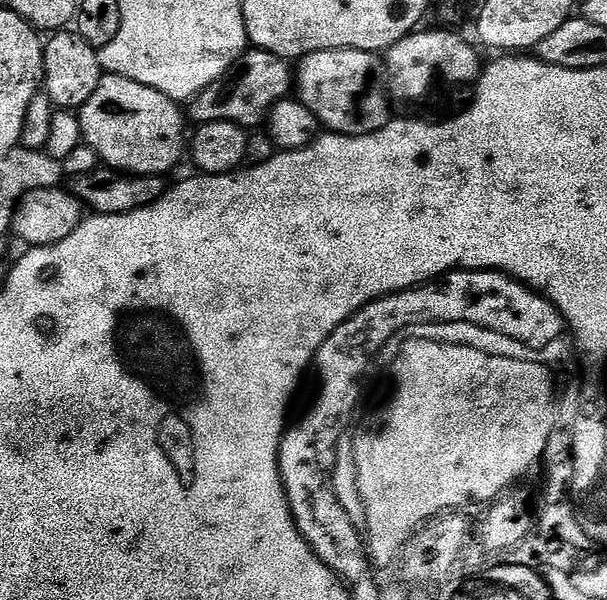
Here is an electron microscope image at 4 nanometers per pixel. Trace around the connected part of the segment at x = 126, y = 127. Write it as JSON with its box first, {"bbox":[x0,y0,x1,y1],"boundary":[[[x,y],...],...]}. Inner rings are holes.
{"bbox":[78,75,186,176],"boundary":[[[101,75],[98,90],[90,94],[90,102],[79,108],[78,115],[84,135],[83,143],[94,149],[101,165],[109,164],[117,173],[129,176],[164,176],[183,156],[185,159],[186,116],[181,105],[150,86],[142,86],[142,82],[134,82],[121,76]]]}

